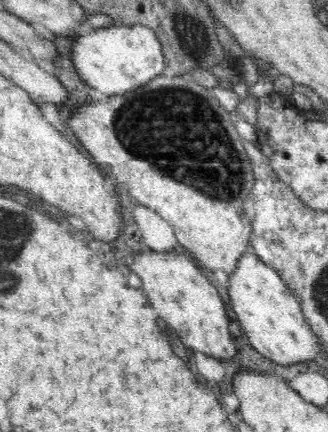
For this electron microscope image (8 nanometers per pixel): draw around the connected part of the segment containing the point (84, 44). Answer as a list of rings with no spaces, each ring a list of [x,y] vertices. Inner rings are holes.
[[[142,24],[88,29],[72,39],[72,65],[80,79],[106,96],[128,93],[146,85],[162,73],[168,73],[157,34]]]

